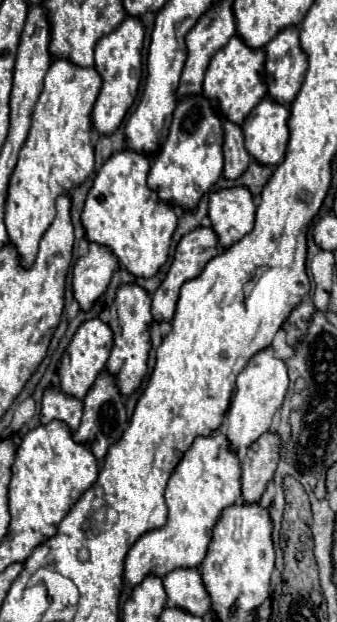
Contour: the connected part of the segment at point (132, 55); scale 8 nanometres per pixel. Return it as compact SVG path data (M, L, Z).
M125 17L125 21L113 33L101 37L95 47L95 71L101 75L103 85L91 111L91 123L99 135L115 133L137 97L141 81L141 45L143 45L141 21L137 17Z

